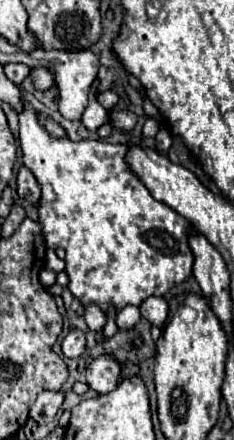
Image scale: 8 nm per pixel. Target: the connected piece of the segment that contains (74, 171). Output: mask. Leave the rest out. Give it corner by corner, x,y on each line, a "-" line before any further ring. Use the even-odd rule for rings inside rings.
21,99
21,103
23,103
23,111
21,111
21,115
19,115
19,125
21,125
21,129
19,129
19,141
21,141
21,149
23,149
23,163
33,171
33,175
37,177
37,183
41,185
41,191
43,191
43,195
41,195
41,205
39,205
39,223
43,225
45,243
47,243
49,249
63,247
65,253
67,253
67,257
65,257
65,263
67,263
65,271
67,271
67,275
69,275
69,291
71,291
83,305
95,303
95,305
99,305
103,311
107,311
107,307
111,307
111,305
113,305
115,309
121,309
121,307
125,307
125,305
141,305
147,297
153,297
153,295
155,295
155,297
163,297
163,295
169,291
169,287
175,287
175,285
187,281
187,279
191,277
191,273
193,273
193,261
195,261
193,251
191,251
191,247
189,247
189,235
191,235
195,229
191,227
191,223
189,223
185,217
181,217
179,213
175,213
173,209
169,209
165,203
155,201
155,199
151,197
151,193
145,189
145,185
141,185
141,181
137,181
137,177
133,177
133,173
129,173
129,167
125,165
125,145
121,145
121,143
109,143
109,141
101,141
101,139
97,139
97,141
89,141
89,139
87,139
87,141
79,141
79,143
73,143
73,141
69,141
69,139
65,139
65,137
55,139
55,137
51,137
51,133
39,123
33,105
31,105
27,99

